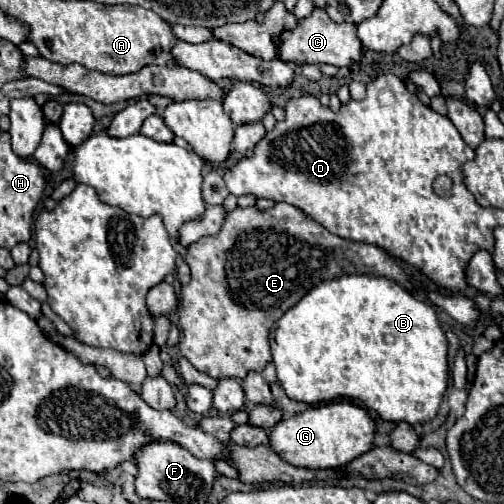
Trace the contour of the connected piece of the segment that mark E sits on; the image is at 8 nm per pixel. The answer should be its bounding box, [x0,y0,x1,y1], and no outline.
[179,204,411,380]

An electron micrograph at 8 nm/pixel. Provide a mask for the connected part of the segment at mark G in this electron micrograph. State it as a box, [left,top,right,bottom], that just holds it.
[271,400,375,470]

